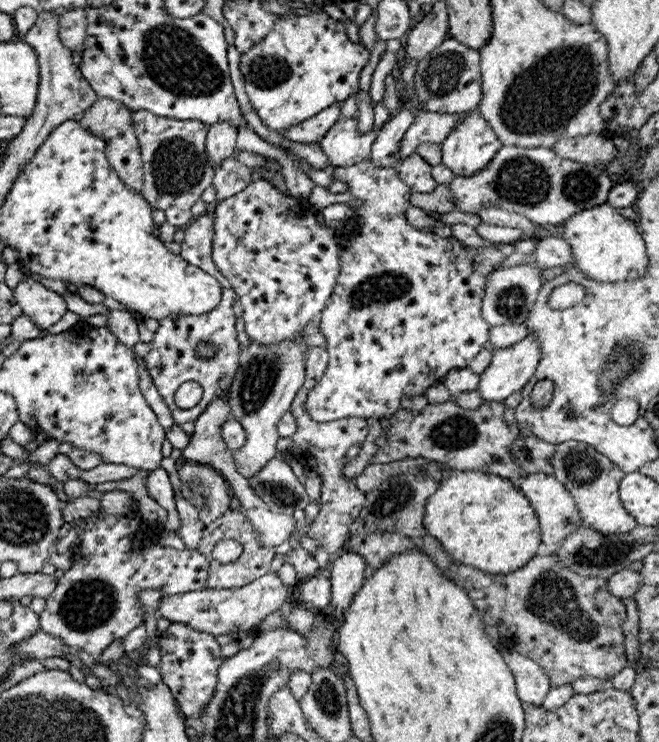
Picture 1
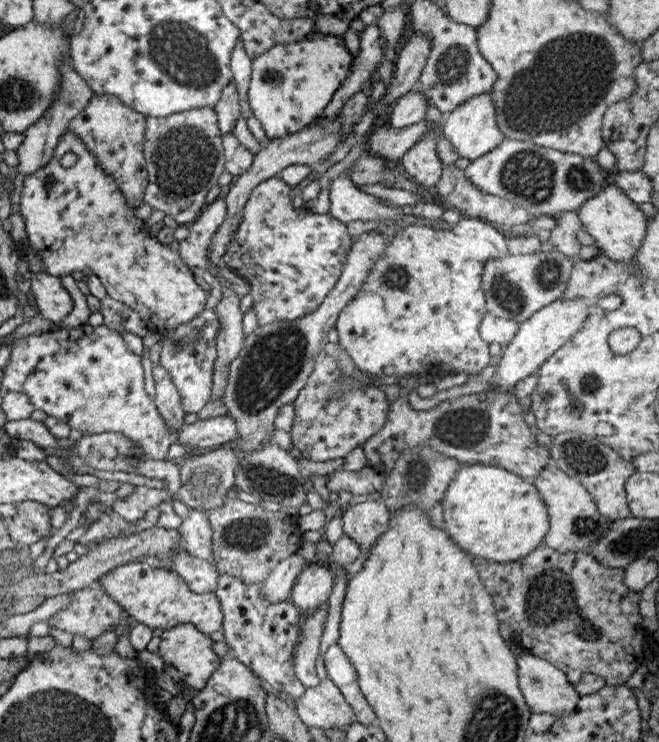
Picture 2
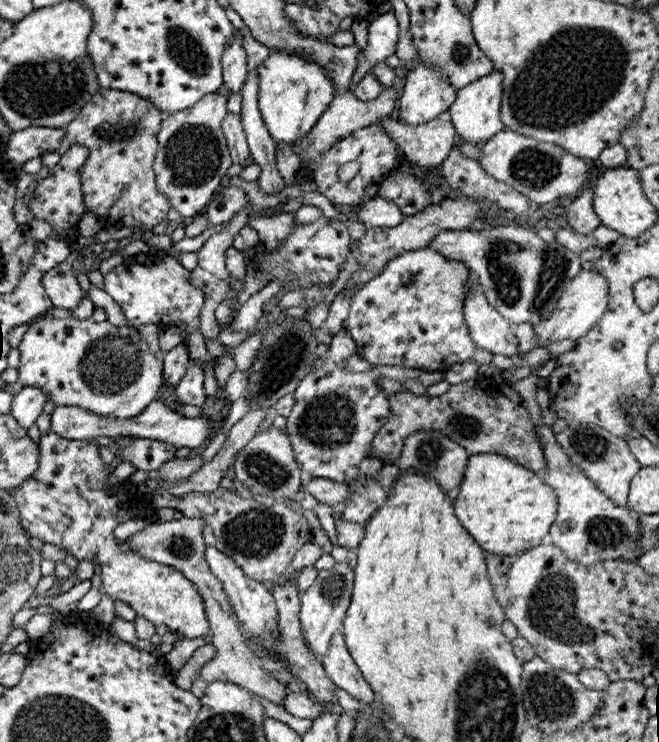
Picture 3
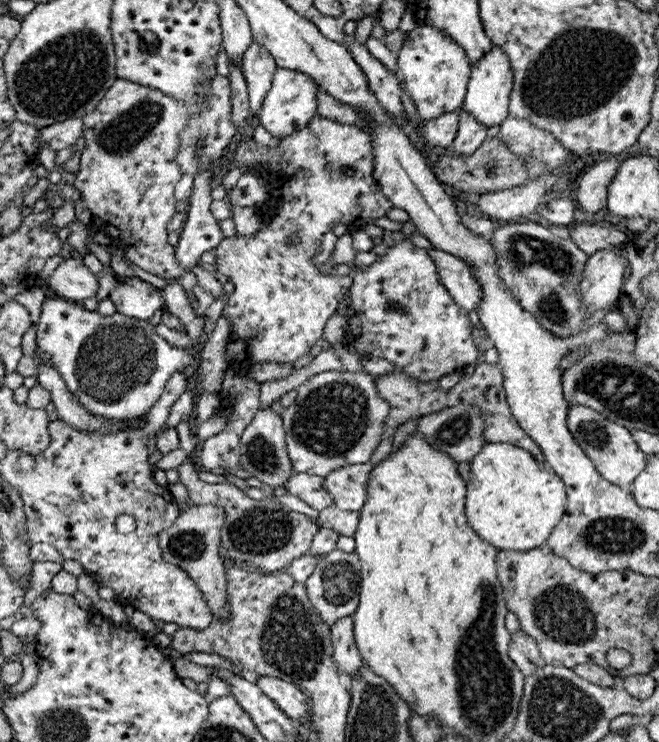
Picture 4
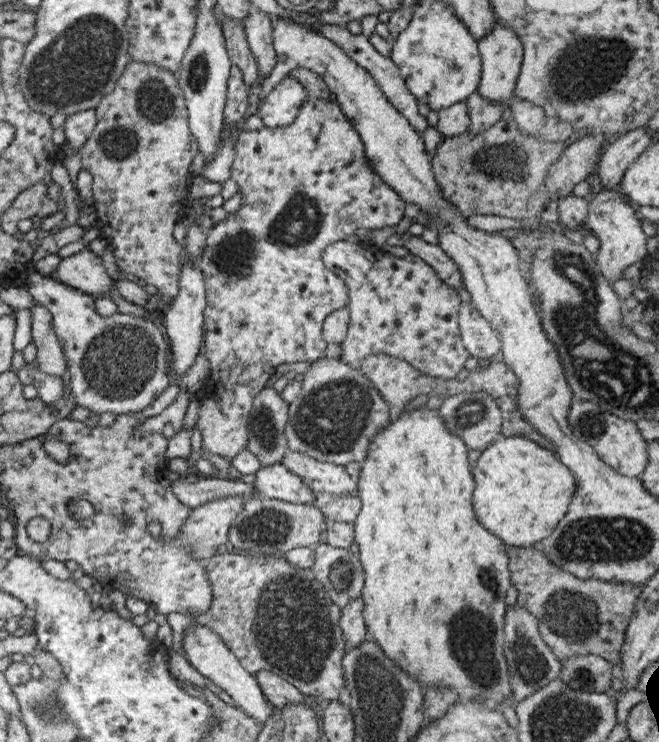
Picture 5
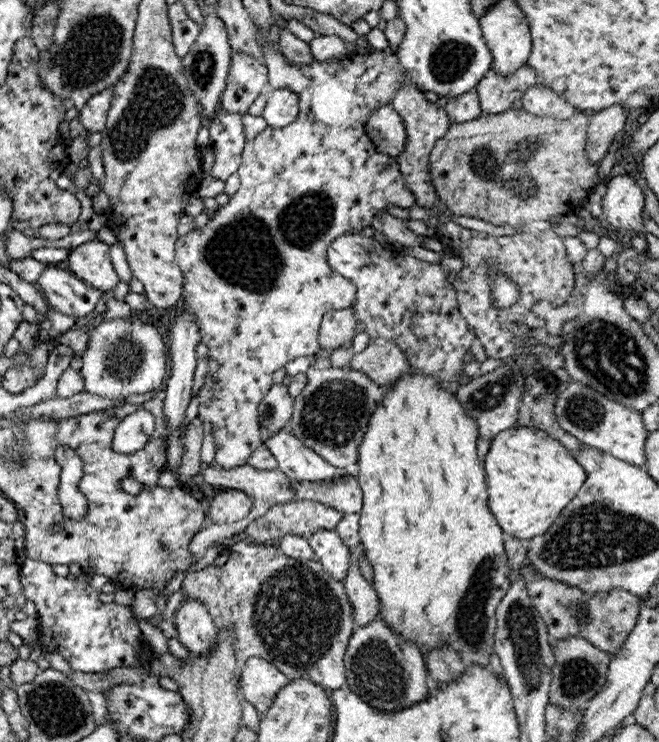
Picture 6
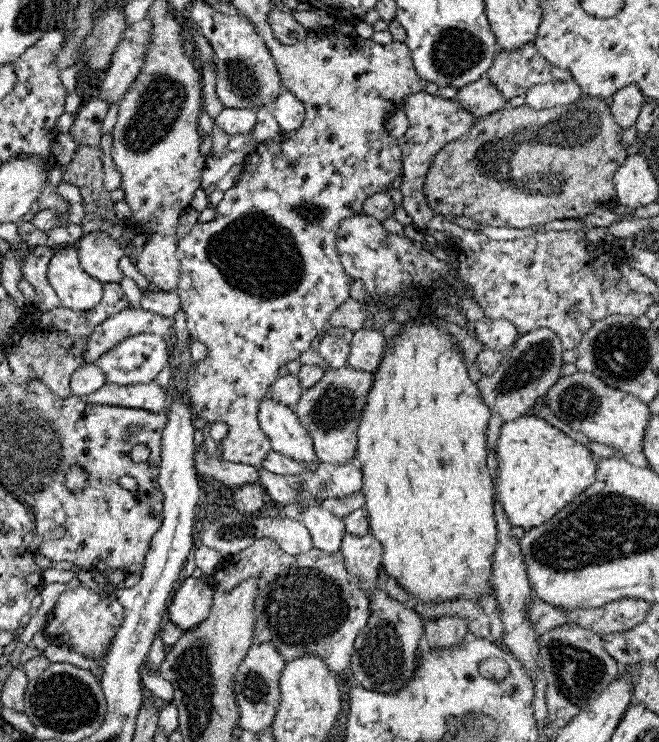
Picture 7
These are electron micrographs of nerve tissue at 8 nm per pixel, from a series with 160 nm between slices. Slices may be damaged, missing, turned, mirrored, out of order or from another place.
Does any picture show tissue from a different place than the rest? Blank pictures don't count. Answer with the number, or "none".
none

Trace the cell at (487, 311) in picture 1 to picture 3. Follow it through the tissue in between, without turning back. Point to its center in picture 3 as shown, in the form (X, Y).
(523, 278)

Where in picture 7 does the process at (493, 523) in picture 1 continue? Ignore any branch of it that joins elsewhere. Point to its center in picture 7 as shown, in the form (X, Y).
(540, 470)

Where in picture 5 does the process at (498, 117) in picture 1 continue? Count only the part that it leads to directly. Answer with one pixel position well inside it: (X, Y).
(594, 54)

